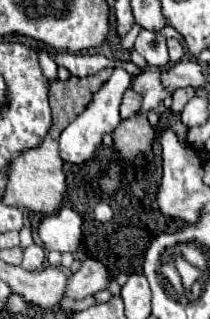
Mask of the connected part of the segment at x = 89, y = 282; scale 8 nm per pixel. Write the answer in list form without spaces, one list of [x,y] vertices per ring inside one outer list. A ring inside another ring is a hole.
[[[86,259],[82,263],[80,271],[70,275],[64,297],[80,301],[80,299],[84,299],[88,295],[94,295],[94,293],[106,289],[108,283],[110,283],[110,277],[106,273],[106,267],[100,261]]]

